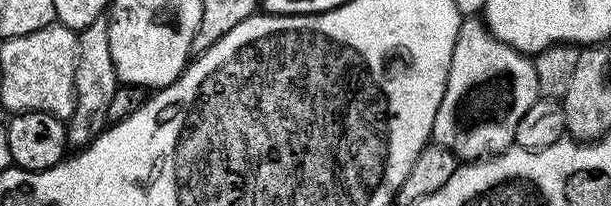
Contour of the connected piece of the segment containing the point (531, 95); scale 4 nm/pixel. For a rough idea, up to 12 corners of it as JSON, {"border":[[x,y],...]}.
{"border":[[461,19],[432,140],[460,162],[515,145],[535,63]]}

